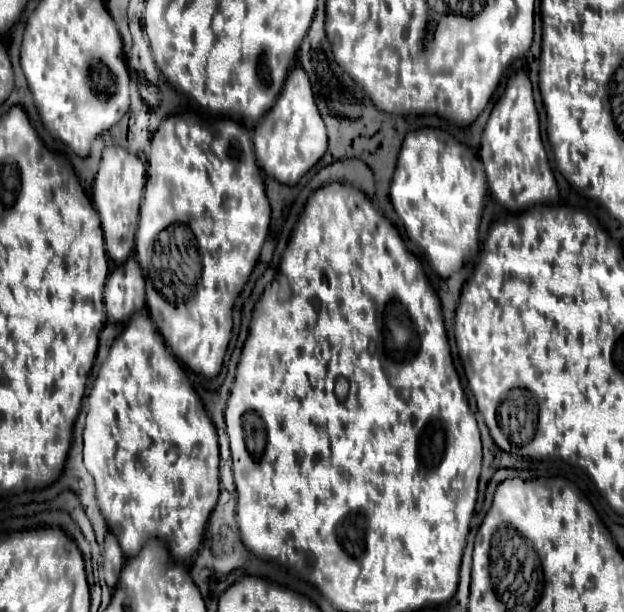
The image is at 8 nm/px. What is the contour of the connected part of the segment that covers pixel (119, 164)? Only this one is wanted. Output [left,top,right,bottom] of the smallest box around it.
[92,145,146,265]

